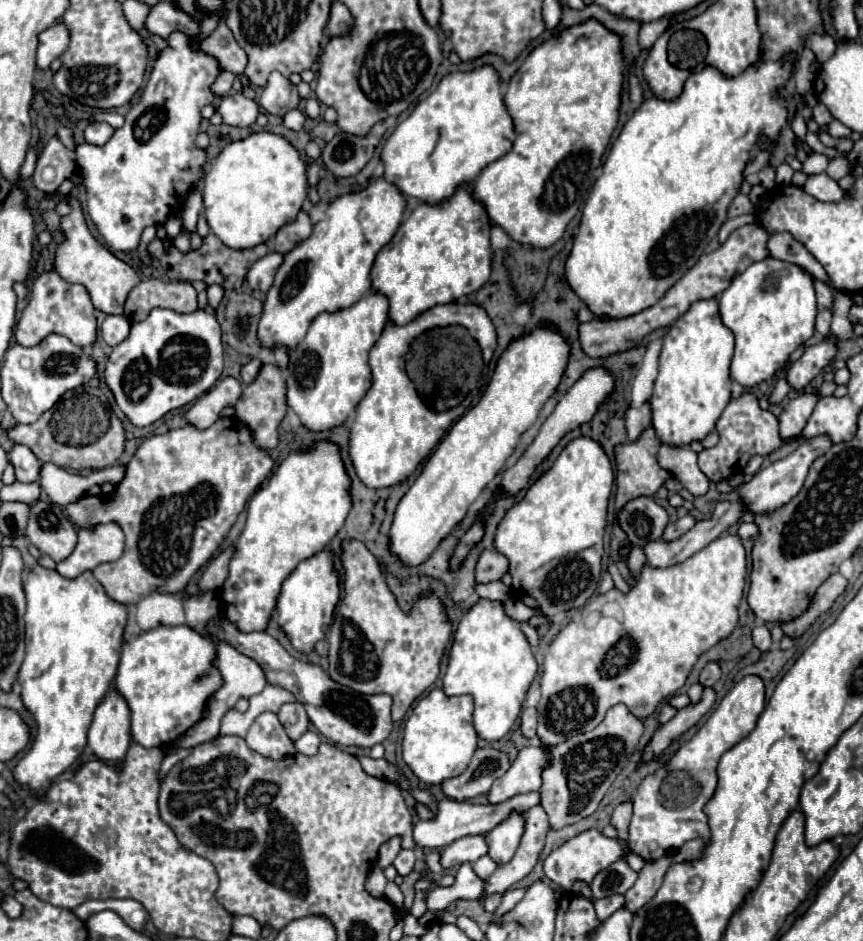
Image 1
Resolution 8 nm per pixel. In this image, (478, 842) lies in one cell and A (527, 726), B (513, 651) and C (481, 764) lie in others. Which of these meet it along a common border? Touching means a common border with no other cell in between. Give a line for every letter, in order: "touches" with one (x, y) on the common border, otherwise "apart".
A: apart
B: apart
C: apart

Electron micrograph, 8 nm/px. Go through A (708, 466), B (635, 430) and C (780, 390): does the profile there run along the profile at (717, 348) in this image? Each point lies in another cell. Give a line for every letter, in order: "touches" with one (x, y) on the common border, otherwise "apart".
A: touches (721, 414)
B: touches (650, 414)
C: apart

